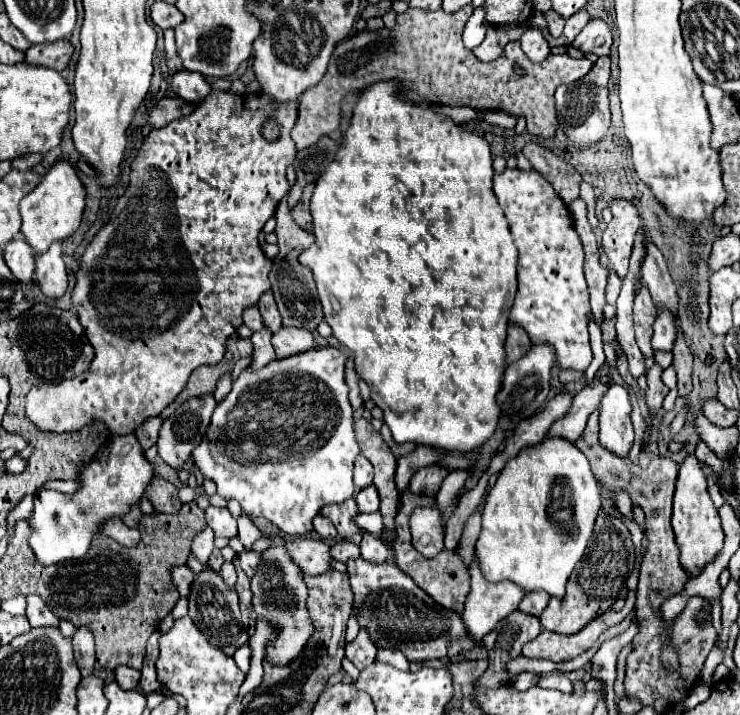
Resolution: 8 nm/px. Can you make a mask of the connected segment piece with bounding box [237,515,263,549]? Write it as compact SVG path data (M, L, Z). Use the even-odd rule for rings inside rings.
M241 515L237 519L237 525L239 525L239 539L245 545L245 549L249 549L249 545L253 545L263 535L247 515Z

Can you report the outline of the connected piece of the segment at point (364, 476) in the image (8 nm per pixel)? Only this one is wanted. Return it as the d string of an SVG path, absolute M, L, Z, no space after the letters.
M359 455L355 461L355 487L365 489L371 483L373 483L373 467L363 455Z

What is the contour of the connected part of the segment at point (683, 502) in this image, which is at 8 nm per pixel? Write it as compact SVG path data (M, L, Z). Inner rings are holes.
M695 455L687 457L681 463L679 477L677 477L677 489L675 489L675 501L673 501L671 525L673 525L675 541L679 547L679 563L683 565L689 577L701 575L705 565L711 563L723 549L723 529L721 529L719 513L707 491L707 479L703 477L703 471Z

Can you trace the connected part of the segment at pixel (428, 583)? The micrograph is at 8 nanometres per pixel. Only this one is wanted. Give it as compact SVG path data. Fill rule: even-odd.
M405 489L403 493L403 509L401 513L397 513L395 517L395 539L391 543L393 547L393 555L395 555L395 565L401 567L405 573L409 573L413 577L413 581L429 595L433 597L439 605L443 605L445 609L451 609L455 613L463 613L463 603L469 595L469 573L463 567L461 559L457 557L455 551L447 551L443 549L435 559L425 559L421 557L413 545L411 545L411 537L409 537L409 513L417 507L417 505L433 505L433 497L423 497L423 495L413 495L409 489Z

